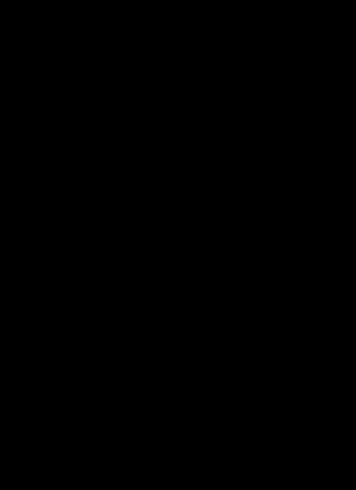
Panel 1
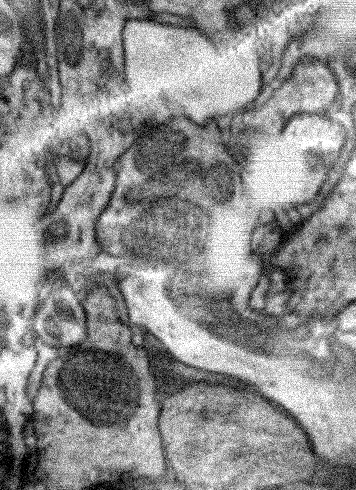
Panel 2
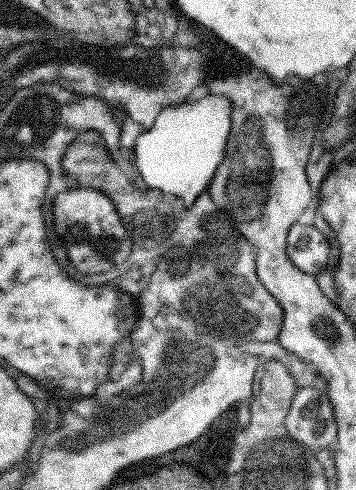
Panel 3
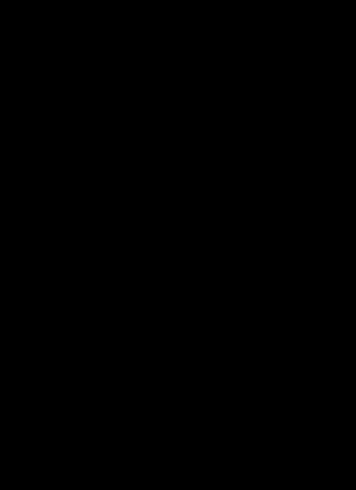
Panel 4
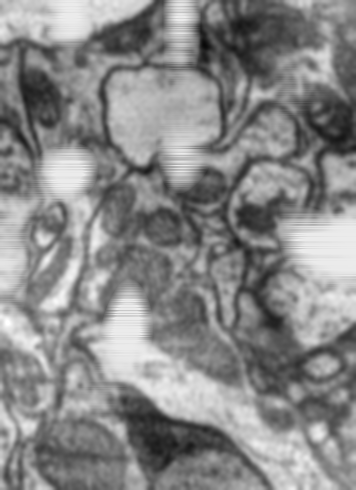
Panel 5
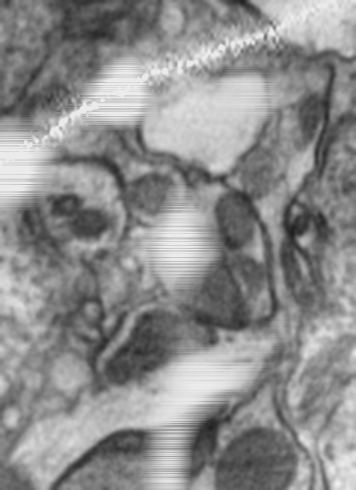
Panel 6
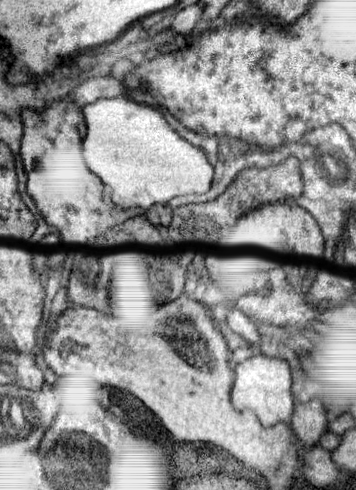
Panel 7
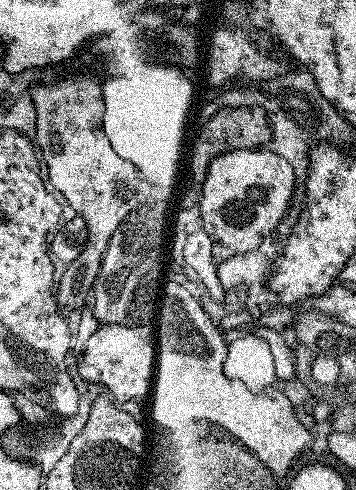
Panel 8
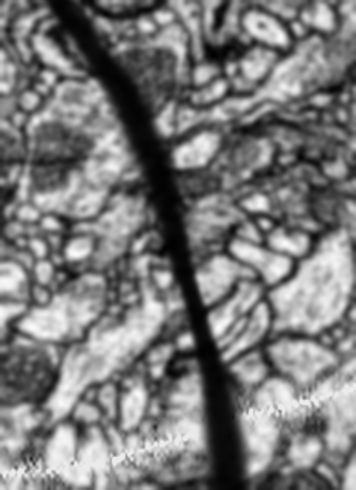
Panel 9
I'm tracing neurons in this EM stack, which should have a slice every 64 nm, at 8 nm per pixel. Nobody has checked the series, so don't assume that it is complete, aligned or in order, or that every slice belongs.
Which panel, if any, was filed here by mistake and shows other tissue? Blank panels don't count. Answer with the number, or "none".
9

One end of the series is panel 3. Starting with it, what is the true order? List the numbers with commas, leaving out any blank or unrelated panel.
3, 2, 5, 6, 8, 7

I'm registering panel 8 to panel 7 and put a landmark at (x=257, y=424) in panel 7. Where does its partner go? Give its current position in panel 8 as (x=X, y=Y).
(x=249, y=396)

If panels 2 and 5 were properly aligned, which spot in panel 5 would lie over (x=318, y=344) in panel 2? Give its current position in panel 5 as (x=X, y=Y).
(x=279, y=393)

